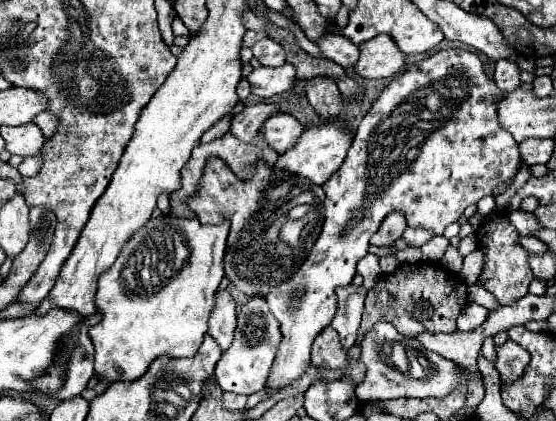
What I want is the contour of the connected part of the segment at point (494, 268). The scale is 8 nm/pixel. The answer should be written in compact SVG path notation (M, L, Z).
M495 211L493 217L485 217L483 225L475 231L479 249L483 249L483 271L479 275L479 285L493 293L499 305L513 305L529 293L529 283L533 281L533 271L529 269L529 251L519 245L519 233L509 225L505 211Z

